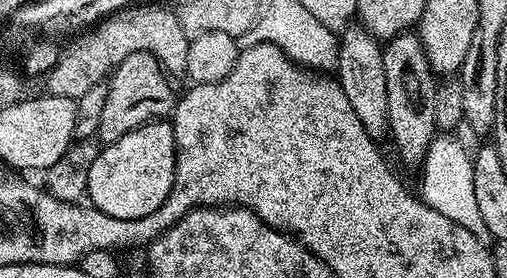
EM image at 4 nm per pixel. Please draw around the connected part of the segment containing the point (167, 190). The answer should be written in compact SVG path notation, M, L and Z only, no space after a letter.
M154 120L153 123L145 124L134 132L123 134L123 138L119 138L114 144L104 145L98 151L95 162L91 162L91 170L87 174L88 203L113 220L134 220L159 210L167 194L171 194L176 153L173 125L165 120Z

